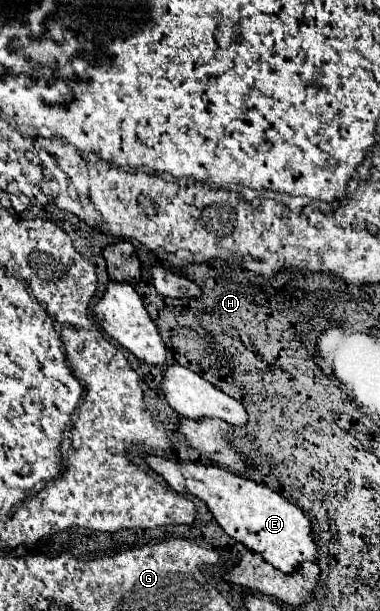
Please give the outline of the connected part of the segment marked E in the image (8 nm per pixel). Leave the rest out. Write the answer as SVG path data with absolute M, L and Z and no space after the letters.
M146 454L144 460L156 474L160 474L168 482L172 490L176 490L178 494L192 494L200 498L208 506L208 510L214 514L220 528L230 538L234 538L236 542L242 542L252 552L260 554L274 568L282 572L292 572L304 560L316 562L318 548L312 538L308 516L298 506L290 504L286 498L282 498L278 492L270 490L268 486L256 484L250 478L238 476L218 466L178 462L178 460L162 458L154 454Z

